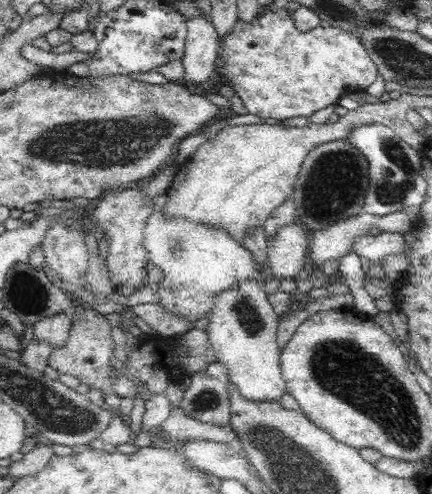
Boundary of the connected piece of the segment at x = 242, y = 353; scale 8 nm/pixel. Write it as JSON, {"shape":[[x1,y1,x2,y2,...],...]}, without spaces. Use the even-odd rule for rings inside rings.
{"shape":[[244,280,238,286,238,290,222,292,217,297,216,306,209,315,204,316,208,320,208,336,216,354,216,362,224,366,226,384,230,384,238,393,240,399,249,400,251,403,274,404,287,394,286,384,280,375,280,352,276,342,276,330,279,324,279,316,276,315,272,305,268,302,268,295,264,288,258,288,253,282]]}

